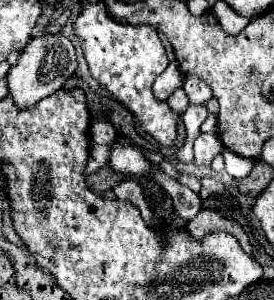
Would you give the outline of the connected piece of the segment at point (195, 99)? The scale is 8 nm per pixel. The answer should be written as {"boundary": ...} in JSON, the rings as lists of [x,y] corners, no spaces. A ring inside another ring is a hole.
{"boundary":[[[185,77],[183,89],[185,89],[187,97],[189,97],[189,103],[193,103],[193,105],[201,105],[201,103],[211,99],[211,89],[209,89],[209,85],[205,85],[203,79]]]}

